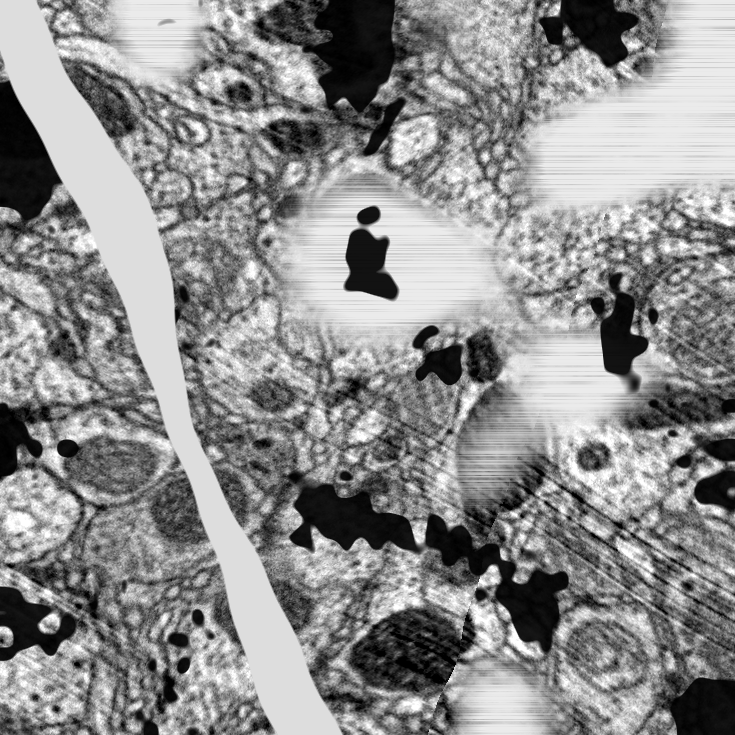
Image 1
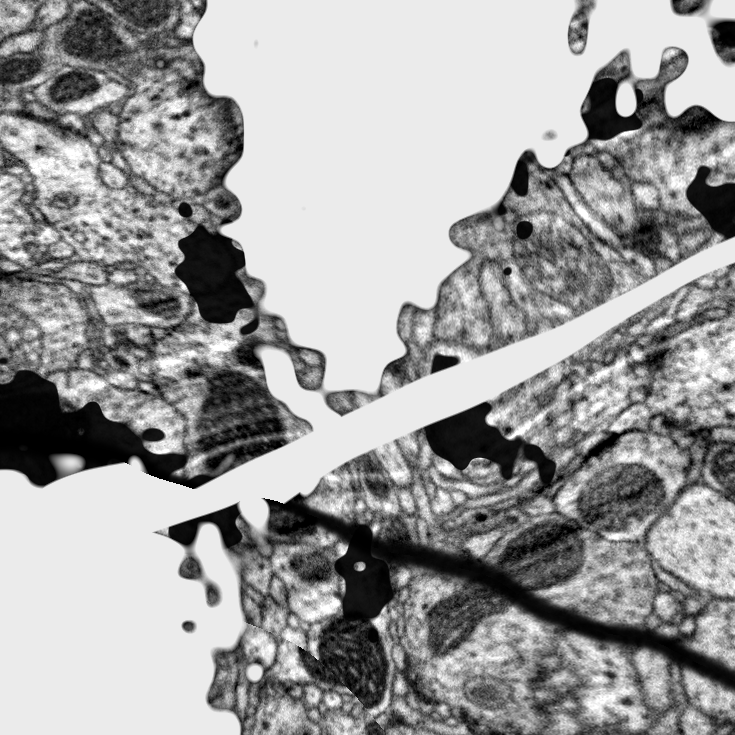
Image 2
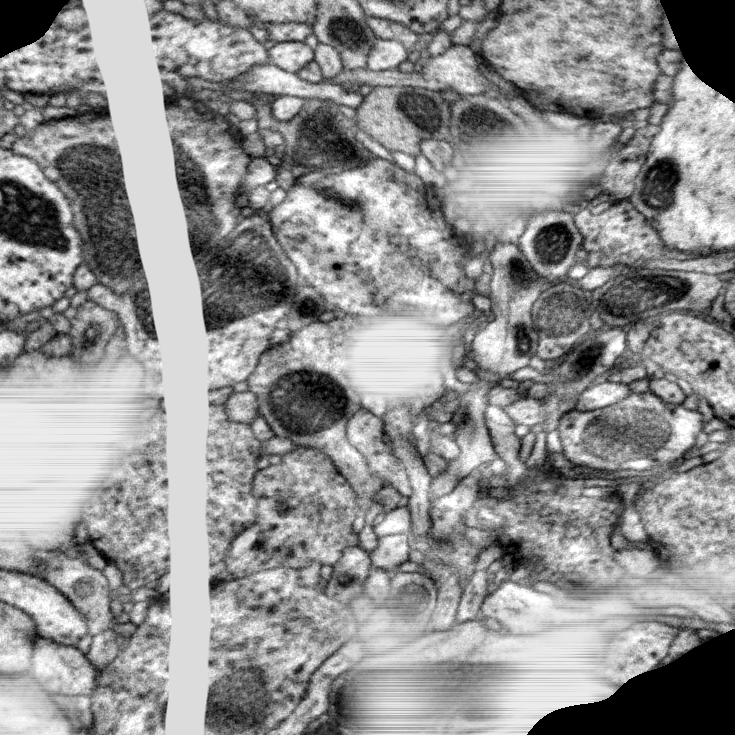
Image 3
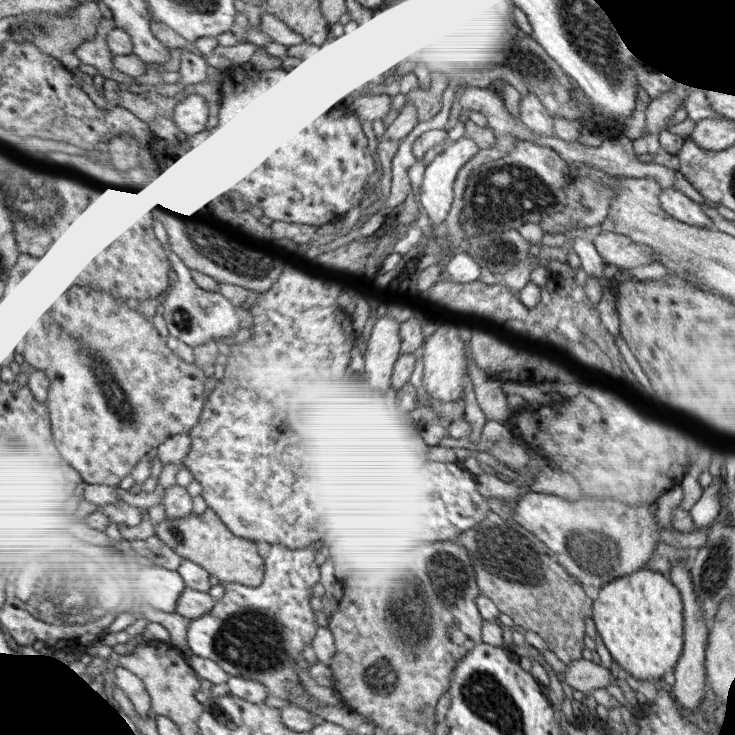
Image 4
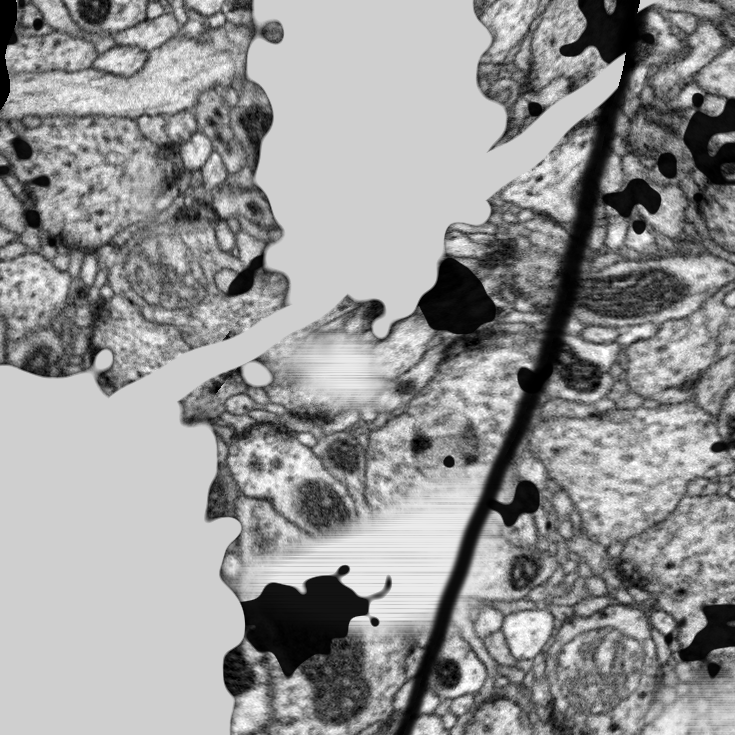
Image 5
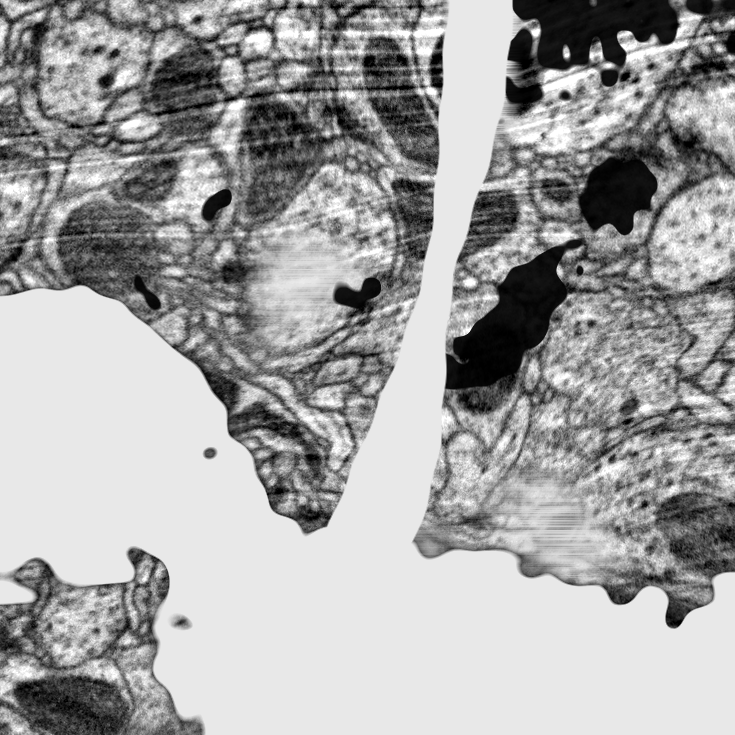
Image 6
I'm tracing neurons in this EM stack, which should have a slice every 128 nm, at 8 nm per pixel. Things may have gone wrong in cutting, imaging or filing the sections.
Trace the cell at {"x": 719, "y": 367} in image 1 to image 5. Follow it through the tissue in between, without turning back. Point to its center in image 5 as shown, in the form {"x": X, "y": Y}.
{"x": 700, "y": 359}

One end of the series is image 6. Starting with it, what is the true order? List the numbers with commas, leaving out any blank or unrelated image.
6, 3, 5, 4, 2, 1

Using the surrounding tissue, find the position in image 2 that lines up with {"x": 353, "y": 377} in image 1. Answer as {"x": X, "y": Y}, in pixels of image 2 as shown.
{"x": 401, "y": 369}

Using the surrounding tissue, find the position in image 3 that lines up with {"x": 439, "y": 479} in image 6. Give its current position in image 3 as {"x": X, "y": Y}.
{"x": 400, "y": 443}

